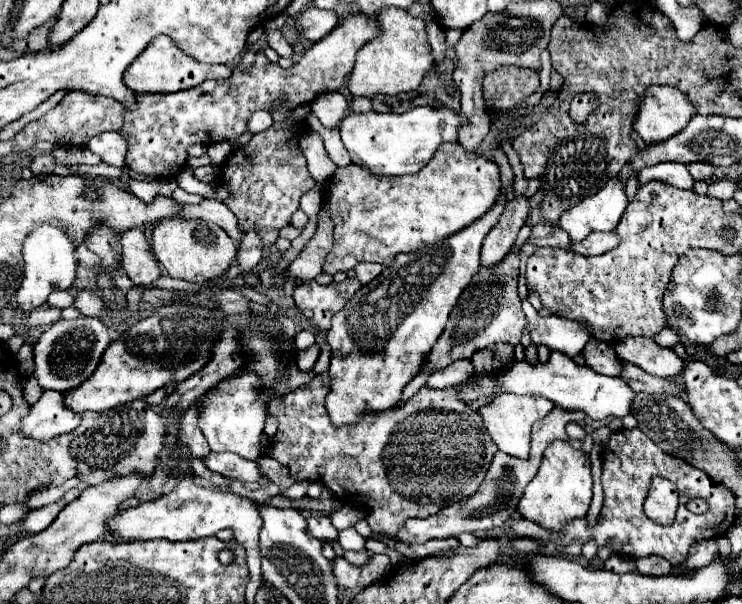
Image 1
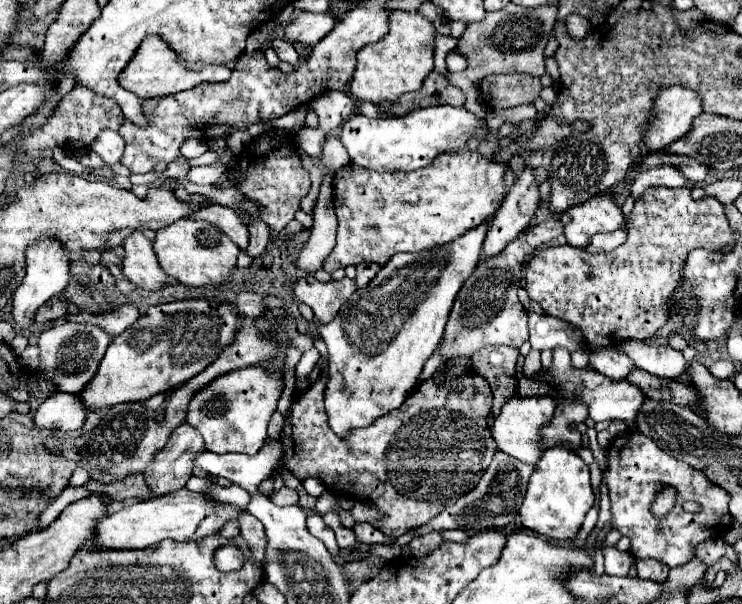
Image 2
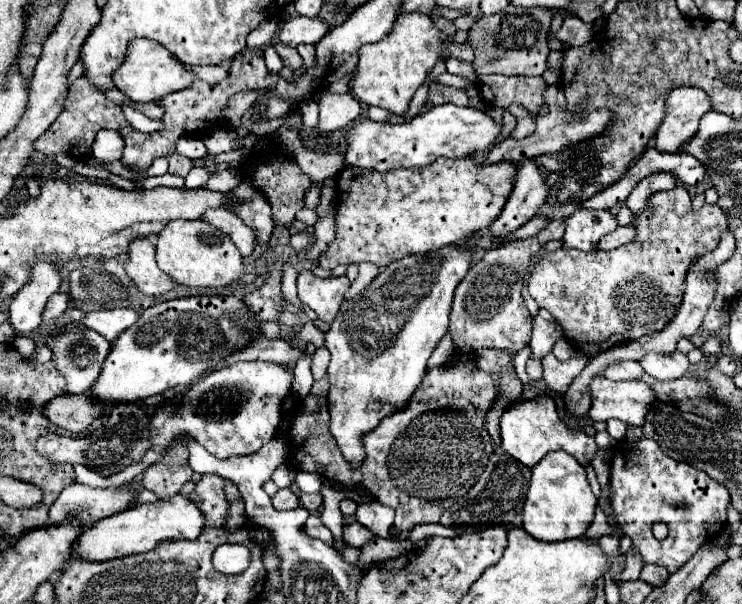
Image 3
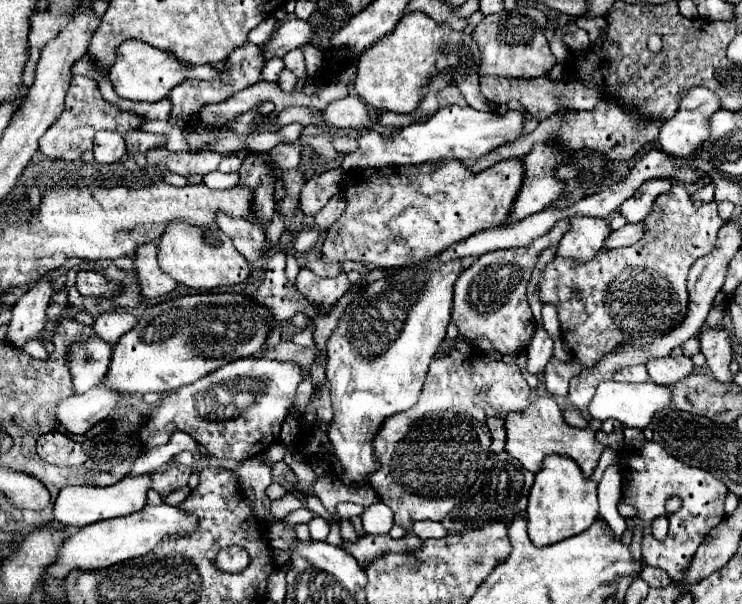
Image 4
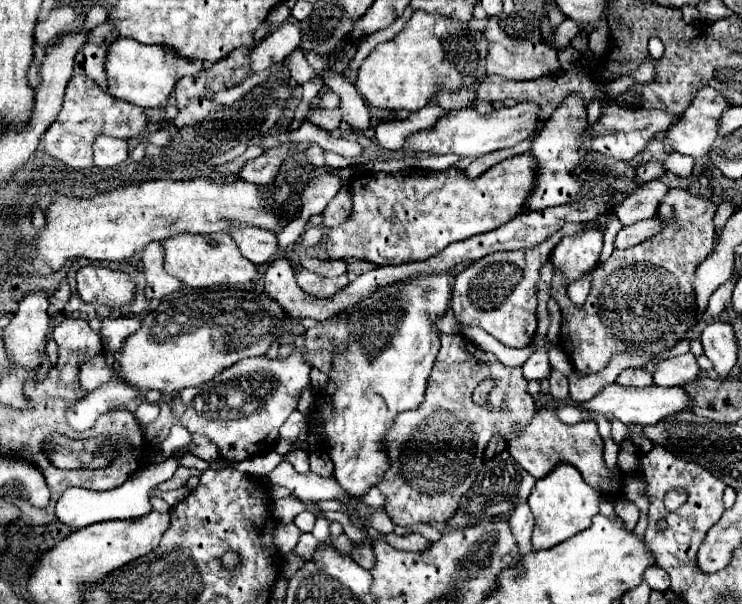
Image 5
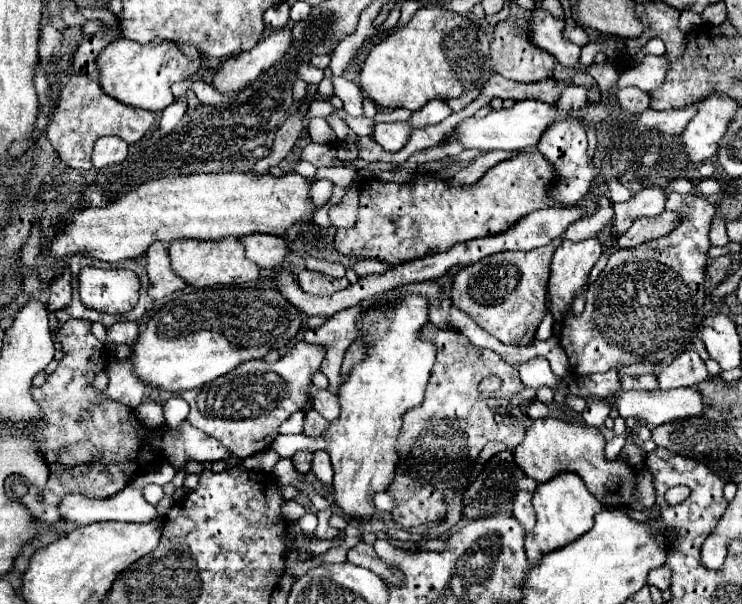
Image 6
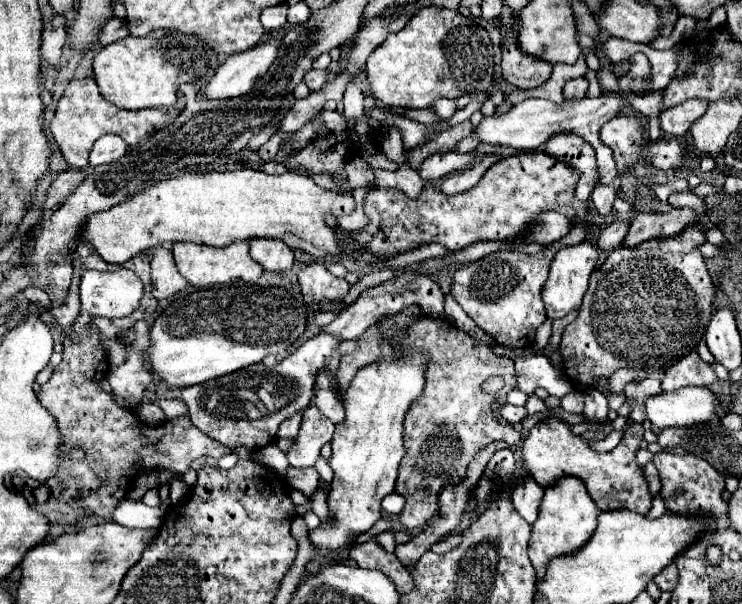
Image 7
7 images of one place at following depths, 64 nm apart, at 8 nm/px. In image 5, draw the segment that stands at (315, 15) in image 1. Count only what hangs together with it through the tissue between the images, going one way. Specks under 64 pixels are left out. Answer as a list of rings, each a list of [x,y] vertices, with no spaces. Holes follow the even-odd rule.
[[[286,22],[274,28],[268,38],[258,42],[250,52],[250,72],[258,74],[276,62],[282,62],[300,44],[300,24]]]

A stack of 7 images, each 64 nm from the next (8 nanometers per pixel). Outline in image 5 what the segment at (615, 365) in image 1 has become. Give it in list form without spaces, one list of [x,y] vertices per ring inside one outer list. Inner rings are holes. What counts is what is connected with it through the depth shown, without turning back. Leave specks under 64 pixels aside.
[[[628,368],[620,374],[618,378],[618,384],[622,386],[638,386],[638,388],[644,388],[644,386],[652,386],[654,380],[652,380],[652,374],[644,372],[642,368]]]

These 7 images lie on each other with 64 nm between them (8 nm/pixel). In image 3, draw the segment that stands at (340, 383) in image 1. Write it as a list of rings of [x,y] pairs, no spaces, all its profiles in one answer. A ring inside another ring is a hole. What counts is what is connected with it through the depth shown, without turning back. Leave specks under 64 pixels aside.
[[[446,246],[424,256],[404,256],[398,262],[382,268],[382,272],[372,280],[372,284],[356,298],[344,302],[332,328],[324,334],[326,348],[330,350],[330,432],[338,442],[338,448],[352,468],[360,468],[366,460],[362,436],[372,432],[384,416],[390,416],[408,406],[416,388],[420,386],[428,358],[448,332],[448,316],[452,310],[452,296],[460,280],[472,266],[472,248],[462,250],[460,246]]]

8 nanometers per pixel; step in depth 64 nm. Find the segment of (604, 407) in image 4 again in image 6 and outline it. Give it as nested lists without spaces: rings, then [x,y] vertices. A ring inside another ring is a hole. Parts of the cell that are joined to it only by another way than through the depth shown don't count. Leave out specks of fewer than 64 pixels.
[[[658,388],[652,392],[624,390],[620,396],[616,396],[616,406],[622,418],[638,416],[652,426],[698,418],[704,414],[704,402],[698,388]]]

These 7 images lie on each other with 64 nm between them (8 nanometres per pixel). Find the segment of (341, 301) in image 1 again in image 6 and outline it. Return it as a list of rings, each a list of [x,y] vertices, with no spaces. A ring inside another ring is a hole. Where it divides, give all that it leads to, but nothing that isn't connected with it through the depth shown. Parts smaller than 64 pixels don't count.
[[[302,270],[298,274],[298,286],[302,286],[306,294],[314,296],[332,296],[334,292],[348,288],[348,284],[350,282],[346,278],[332,278],[314,270]]]

